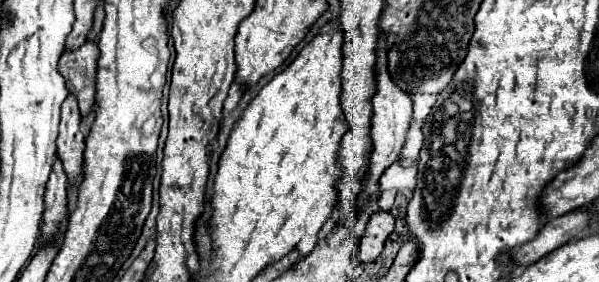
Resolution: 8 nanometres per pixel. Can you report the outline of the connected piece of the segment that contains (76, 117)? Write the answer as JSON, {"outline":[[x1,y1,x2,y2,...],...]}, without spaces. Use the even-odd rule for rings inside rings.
{"outline":[[69,97,61,105,61,123,57,139,57,155,63,161,69,183,75,181,83,171,83,151,85,151,85,133,81,131,81,113,77,107,77,97]]}

